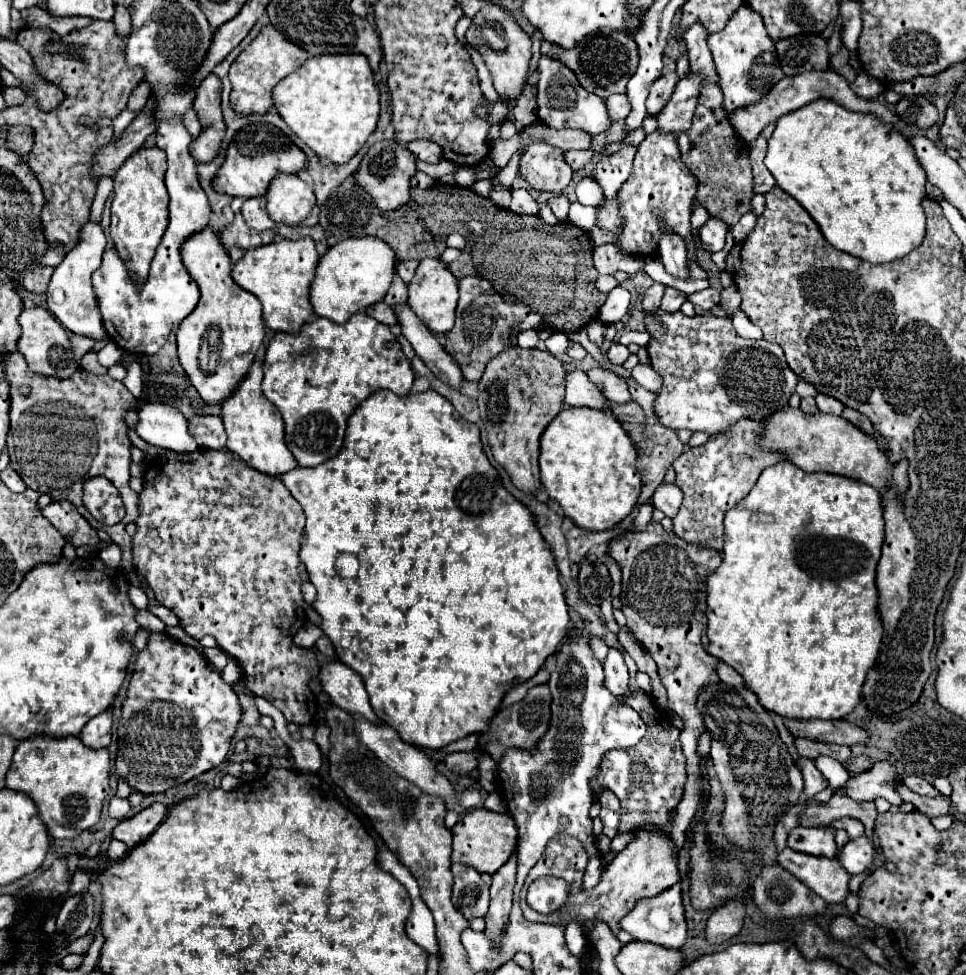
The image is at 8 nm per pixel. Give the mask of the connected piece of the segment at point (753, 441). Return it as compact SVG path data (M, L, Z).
M740 418L730 432L710 436L706 444L698 448L686 450L672 466L676 470L676 486L684 492L682 506L678 514L672 518L674 534L692 544L704 544L720 550L724 544L724 514L732 506L736 506L748 492L750 486L756 484L760 472L780 460L782 454L764 452L758 448L760 428L756 420Z

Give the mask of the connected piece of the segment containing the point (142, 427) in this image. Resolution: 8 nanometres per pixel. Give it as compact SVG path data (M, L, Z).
M144 404L138 410L136 432L146 444L174 450L178 454L198 450L198 444L188 434L188 420L178 408L166 404Z

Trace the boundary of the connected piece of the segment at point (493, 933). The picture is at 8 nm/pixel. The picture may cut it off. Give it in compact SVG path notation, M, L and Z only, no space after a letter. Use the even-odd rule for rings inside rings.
M516 852L508 858L508 862L492 876L490 886L490 908L484 916L486 920L486 934L492 938L494 944L500 942L502 928L506 924L506 918L512 908L512 890L516 882Z

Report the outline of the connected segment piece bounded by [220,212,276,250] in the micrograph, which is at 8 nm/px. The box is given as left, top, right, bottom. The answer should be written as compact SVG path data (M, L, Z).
M238 212L234 216L234 220L230 224L226 224L226 228L220 232L220 242L230 248L230 246L238 246L238 248L256 248L256 246L262 246L262 244L268 244L268 242L274 242L276 240L276 234L274 230L270 232L256 232L252 228L246 226L242 214Z

